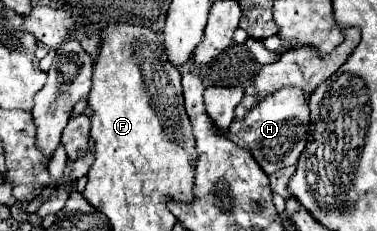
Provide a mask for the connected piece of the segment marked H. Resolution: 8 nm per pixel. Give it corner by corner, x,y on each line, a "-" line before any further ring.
284,87
276,91
274,95
262,99
244,119
236,119
228,133
234,143
248,149
258,165
264,169
264,173
274,173
278,169
284,169
288,165
296,165
300,153
306,147
308,137
308,125
310,125
310,109
308,109
308,97
304,97
302,89
296,87

